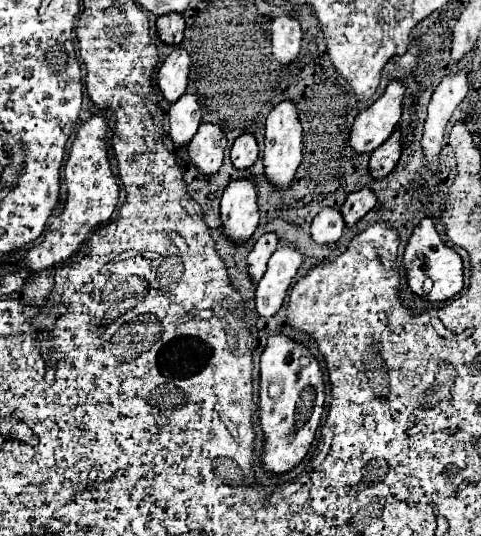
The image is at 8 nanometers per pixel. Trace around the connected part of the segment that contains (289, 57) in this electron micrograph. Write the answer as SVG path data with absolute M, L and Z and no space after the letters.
M277 17L271 23L271 51L275 61L285 67L293 63L301 47L301 27L293 17Z

